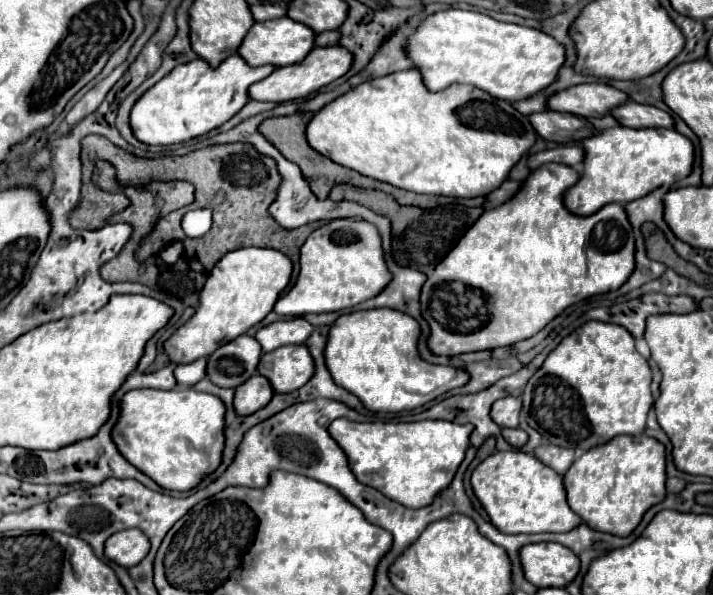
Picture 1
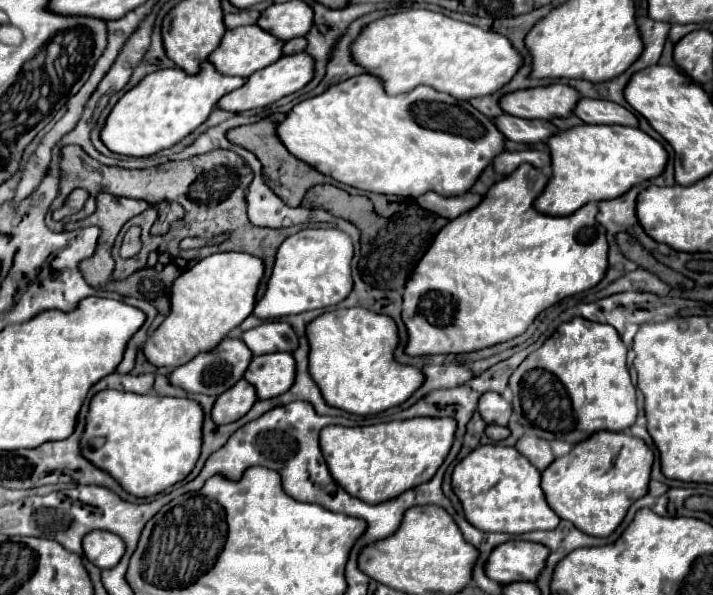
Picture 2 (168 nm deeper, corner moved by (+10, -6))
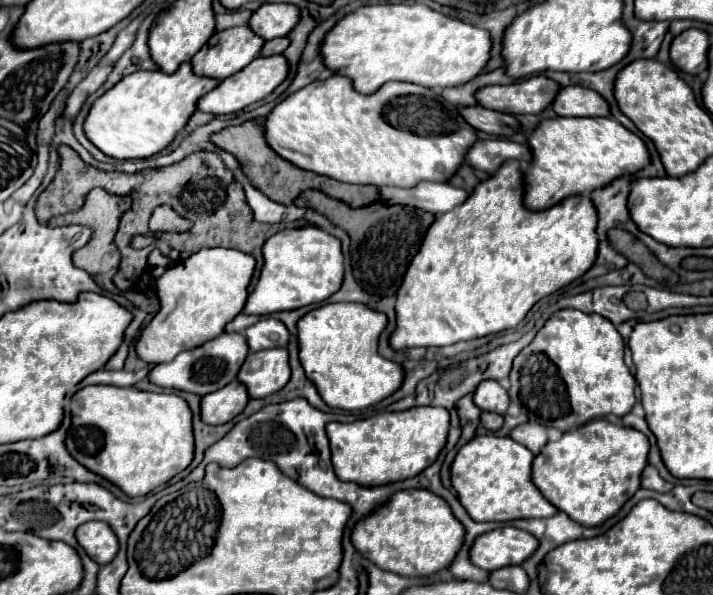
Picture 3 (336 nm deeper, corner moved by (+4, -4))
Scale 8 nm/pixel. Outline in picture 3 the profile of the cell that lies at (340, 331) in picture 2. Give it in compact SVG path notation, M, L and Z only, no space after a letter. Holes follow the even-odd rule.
M327 303L299 319L297 337L301 365L329 407L361 411L401 389L405 369L377 353L379 337L385 327L387 315L363 303Z

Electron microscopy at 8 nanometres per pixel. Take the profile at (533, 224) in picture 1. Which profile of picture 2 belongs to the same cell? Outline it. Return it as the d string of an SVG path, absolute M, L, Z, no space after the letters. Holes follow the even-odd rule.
M523 163L513 173L509 173L507 177L503 177L497 183L493 183L489 187L489 191L483 195L483 199L481 199L481 203L477 207L473 207L473 209L461 213L459 217L451 219L437 233L437 237L433 239L433 243L429 245L429 249L425 251L425 255L421 257L421 261L417 263L417 267L413 269L413 273L409 275L405 291L403 291L401 319L403 319L405 327L407 327L407 347L405 347L407 355L469 353L469 351L477 351L477 349L483 349L483 347L507 341L511 337L521 335L531 325L531 321L537 317L539 311L547 309L549 305L557 303L559 299L565 299L569 295L575 295L575 293L581 293L585 289L595 287L605 277L605 271L607 271L607 249L609 249L609 245L607 245L607 239L605 239L605 229L601 229L601 225L597 223L596 218L599 213L597 203L588 203L573 214L565 217L543 215L543 213L539 213L539 211L533 209L533 201L541 195L541 191L545 189L545 185L547 185L547 177L543 173L539 173L537 169L533 169L533 165Z

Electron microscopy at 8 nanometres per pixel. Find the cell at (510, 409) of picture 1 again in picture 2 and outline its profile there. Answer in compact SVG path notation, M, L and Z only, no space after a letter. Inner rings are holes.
M487 391L487 393L481 395L477 411L485 419L485 423L507 425L509 415L511 415L511 403L507 403L499 393Z

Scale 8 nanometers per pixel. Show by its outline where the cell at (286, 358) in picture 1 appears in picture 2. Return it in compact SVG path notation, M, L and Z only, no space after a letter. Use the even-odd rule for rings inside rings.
M269 353L253 357L245 379L255 387L257 399L273 399L293 385L295 361L291 353Z

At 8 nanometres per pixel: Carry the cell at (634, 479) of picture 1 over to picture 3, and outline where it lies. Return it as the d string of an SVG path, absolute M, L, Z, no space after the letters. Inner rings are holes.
M595 419L583 427L563 433L559 441L549 441L545 449L535 457L533 463L533 483L559 511L565 511L573 521L585 527L599 527L635 495L639 489L639 479L643 467L649 461L649 441L647 437L631 427L619 427L605 419Z

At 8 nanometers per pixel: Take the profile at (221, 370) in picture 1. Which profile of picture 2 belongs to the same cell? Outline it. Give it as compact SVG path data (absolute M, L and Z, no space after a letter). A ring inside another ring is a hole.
M225 337L215 349L211 349L207 353L199 353L189 363L175 367L167 375L167 379L171 385L177 385L177 387L185 389L187 393L203 393L203 395L217 397L217 395L225 393L225 389L229 389L231 385L235 385L243 377L251 357L253 357L253 353L249 351L249 347L241 339Z

